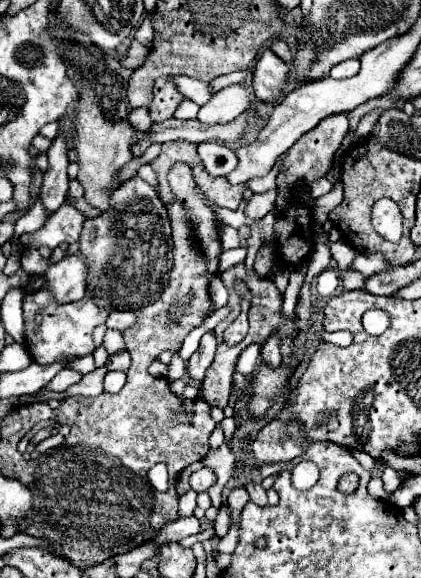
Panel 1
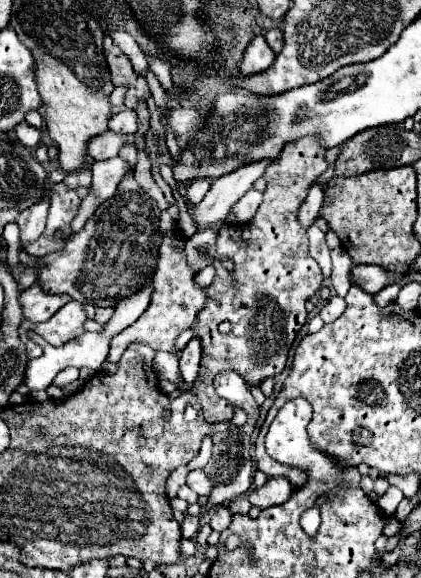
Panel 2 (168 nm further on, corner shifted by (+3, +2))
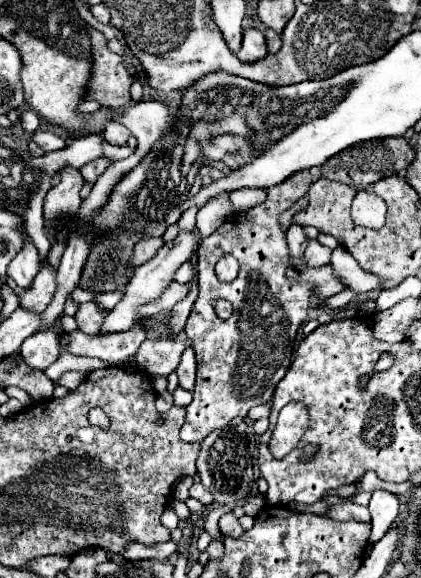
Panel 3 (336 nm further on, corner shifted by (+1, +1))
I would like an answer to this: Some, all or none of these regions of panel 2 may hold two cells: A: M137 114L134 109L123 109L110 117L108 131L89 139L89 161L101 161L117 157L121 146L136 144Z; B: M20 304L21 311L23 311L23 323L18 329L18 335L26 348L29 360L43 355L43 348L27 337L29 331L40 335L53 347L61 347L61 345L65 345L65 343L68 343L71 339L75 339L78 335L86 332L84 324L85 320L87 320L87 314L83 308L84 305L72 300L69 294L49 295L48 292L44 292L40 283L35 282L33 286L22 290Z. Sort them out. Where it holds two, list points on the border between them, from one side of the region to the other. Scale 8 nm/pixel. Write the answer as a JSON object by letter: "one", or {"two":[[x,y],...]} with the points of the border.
{"A":{"two":[[108,131],[113,130],[121,134],[135,134]]},"B":{"two":[[72,300],[63,304],[42,322],[33,323],[26,320],[23,322]]}}

